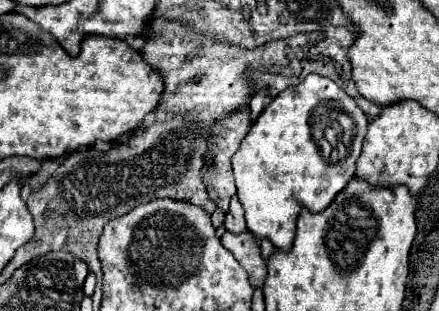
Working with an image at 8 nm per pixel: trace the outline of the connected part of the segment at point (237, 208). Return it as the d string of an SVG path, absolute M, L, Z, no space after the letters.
M238 195L232 197L232 203L230 203L230 211L226 213L226 221L224 221L224 227L232 233L242 233L246 231L246 219L244 219L244 209L240 205L240 199Z

